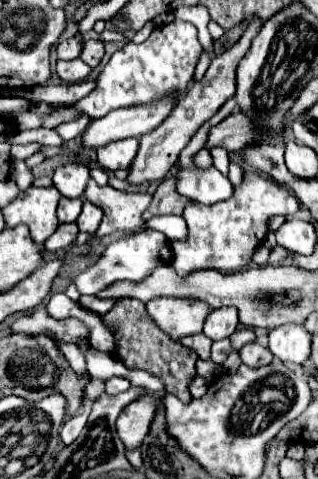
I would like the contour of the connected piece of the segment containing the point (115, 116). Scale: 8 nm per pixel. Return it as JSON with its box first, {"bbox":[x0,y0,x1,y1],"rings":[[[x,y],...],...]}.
{"bbox":[84,100,176,148],"rings":[[[156,100],[156,104],[140,104],[140,108],[116,108],[102,118],[92,120],[84,132],[86,148],[102,148],[114,140],[140,138],[164,122],[176,100]]]}

